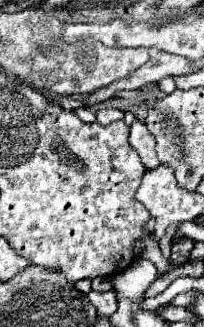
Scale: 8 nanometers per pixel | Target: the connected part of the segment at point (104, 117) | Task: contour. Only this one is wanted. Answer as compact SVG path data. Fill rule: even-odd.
M99 108L99 110L95 110L95 116L99 118L99 122L103 126L107 126L107 124L117 122L119 118L123 118L123 112L117 110L117 108Z

